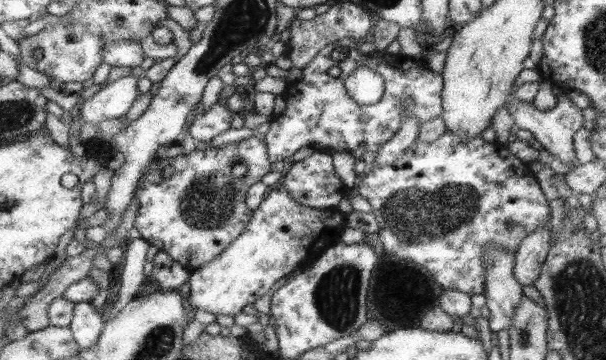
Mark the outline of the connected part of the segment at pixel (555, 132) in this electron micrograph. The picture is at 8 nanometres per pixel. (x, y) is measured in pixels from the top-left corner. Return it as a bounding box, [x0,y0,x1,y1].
[505,89,584,165]

